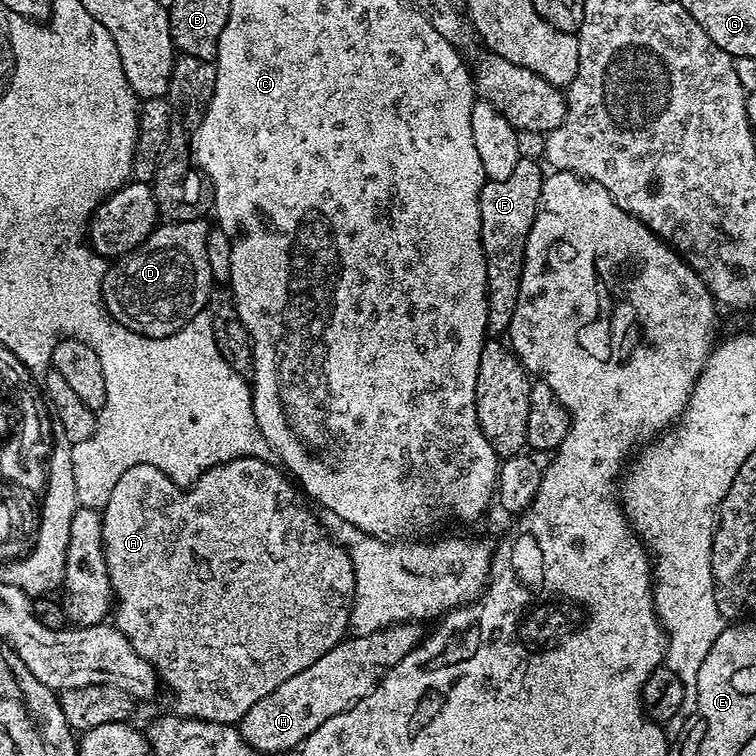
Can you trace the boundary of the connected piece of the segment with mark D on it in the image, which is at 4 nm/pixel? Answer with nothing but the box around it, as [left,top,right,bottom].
[104,219,214,340]

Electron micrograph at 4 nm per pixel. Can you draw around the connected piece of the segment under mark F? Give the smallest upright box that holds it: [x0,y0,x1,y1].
[478,160,546,310]

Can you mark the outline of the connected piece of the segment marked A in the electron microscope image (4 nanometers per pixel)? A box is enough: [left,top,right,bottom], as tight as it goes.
[102,456,356,725]

